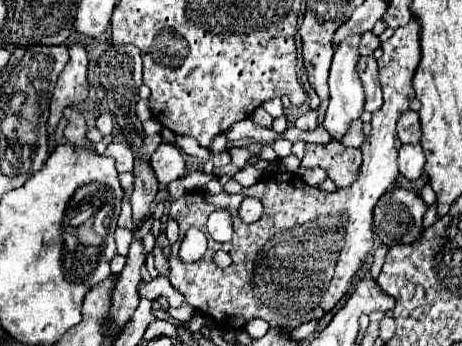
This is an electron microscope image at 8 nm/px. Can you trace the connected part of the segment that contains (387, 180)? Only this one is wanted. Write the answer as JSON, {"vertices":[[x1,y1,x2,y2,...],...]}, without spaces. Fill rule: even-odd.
{"vertices":[[410,20,410,24,394,30,392,38,380,44,384,56,378,60,378,72,384,104,372,114,372,132,360,148,362,168,354,184,324,194,290,172,272,172,264,174,254,186,242,188,240,194,228,196,220,192,212,196,208,192,202,194,202,190,190,190,172,202,172,216,178,220,180,240,192,226,206,232,210,212,220,208,230,212,234,226,232,240,226,244,216,244,208,236,208,250,198,262,183,263,178,258,180,240,171,246,170,284,186,298,186,304,210,316,218,326,234,330,242,330,254,318,266,320,270,328,296,328,304,322,320,320,344,298,374,246,372,210,398,176,396,160,402,142,396,134,396,122,408,110,410,98,414,98,412,76,420,62,418,26,416,20],[246,196,260,198,264,204,264,214,254,224,242,224,236,214],[218,250,232,256,228,268,214,264]]}

